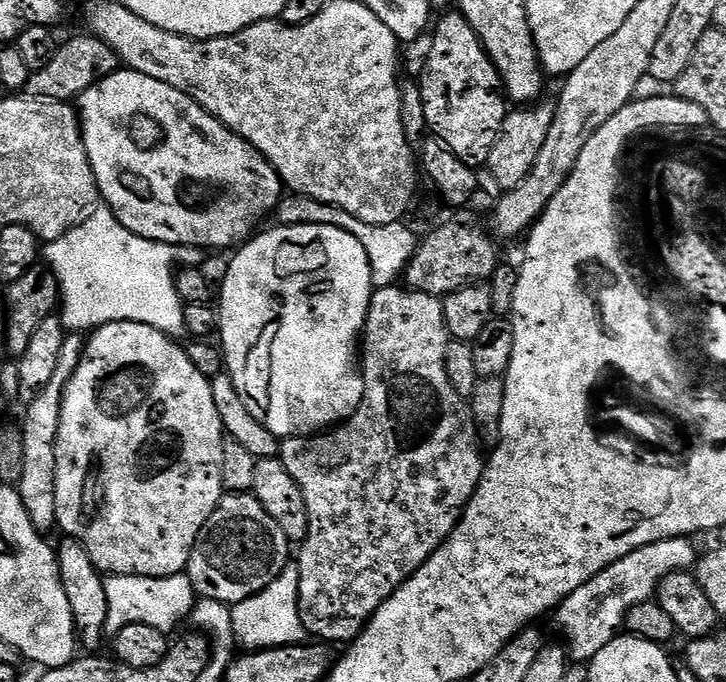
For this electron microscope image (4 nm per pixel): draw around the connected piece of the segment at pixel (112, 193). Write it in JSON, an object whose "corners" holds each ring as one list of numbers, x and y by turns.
{"corners":[[121,70,110,74,105,80,100,80,90,86,78,97,78,115,80,118,80,133,84,136,86,154,90,158,90,166,94,170,99,199,112,213,134,234,147,240,157,240,163,244,178,244,181,248,232,248,243,245,261,227,264,219,271,217,282,197,280,176,272,169,268,159,262,155,250,142,246,142,236,132,232,132,218,118,214,118,194,98,190,98,182,90,174,86,166,86,166,82,158,82,158,78,150,78,144,72]]}

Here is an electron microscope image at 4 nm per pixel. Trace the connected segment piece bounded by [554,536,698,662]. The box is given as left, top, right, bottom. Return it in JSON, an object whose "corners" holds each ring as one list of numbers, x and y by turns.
{"corners":[[687,536,678,538,662,538,662,542,650,542,630,554,626,558,618,558,606,570,594,574,590,582,578,586,574,594,570,594,555,609,556,624,564,635,563,643,576,662,591,662,610,641,615,640,624,628,624,619,631,608,638,602,653,599,662,578,671,572,683,572,697,563,698,551]]}

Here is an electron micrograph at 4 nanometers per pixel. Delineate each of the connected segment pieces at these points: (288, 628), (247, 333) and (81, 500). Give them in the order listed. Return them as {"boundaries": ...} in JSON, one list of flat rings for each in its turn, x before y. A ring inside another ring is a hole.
{"boundaries":[[[289,562,268,587,258,595,233,605,233,632,237,645,245,651,264,651,270,648,284,648,286,645,301,644,307,639,305,624,302,622,298,580,301,578,300,565]],[[282,225,263,232,253,235,235,253,224,285,218,288,223,367,246,402,246,410,270,434,278,438,311,436,344,423,362,402,364,373,358,370,358,341,374,291,371,266,358,238,336,225]],[[110,322,95,329,87,337,84,352,80,356,78,368,64,388,62,398,62,414,56,435,56,485,54,486,54,506,56,507,56,523,65,537,78,540,84,545,86,554,90,554,90,562,102,574,108,576,149,576,152,579,164,579,178,575,187,569,190,554,194,550,194,542,206,526,206,518,214,514,226,495,222,482,222,450,226,433,222,426,222,418,218,418,218,406,214,406,214,392,209,376,202,374,194,362,188,357,188,349,162,330,154,330,154,326,146,326,142,322]]]}

